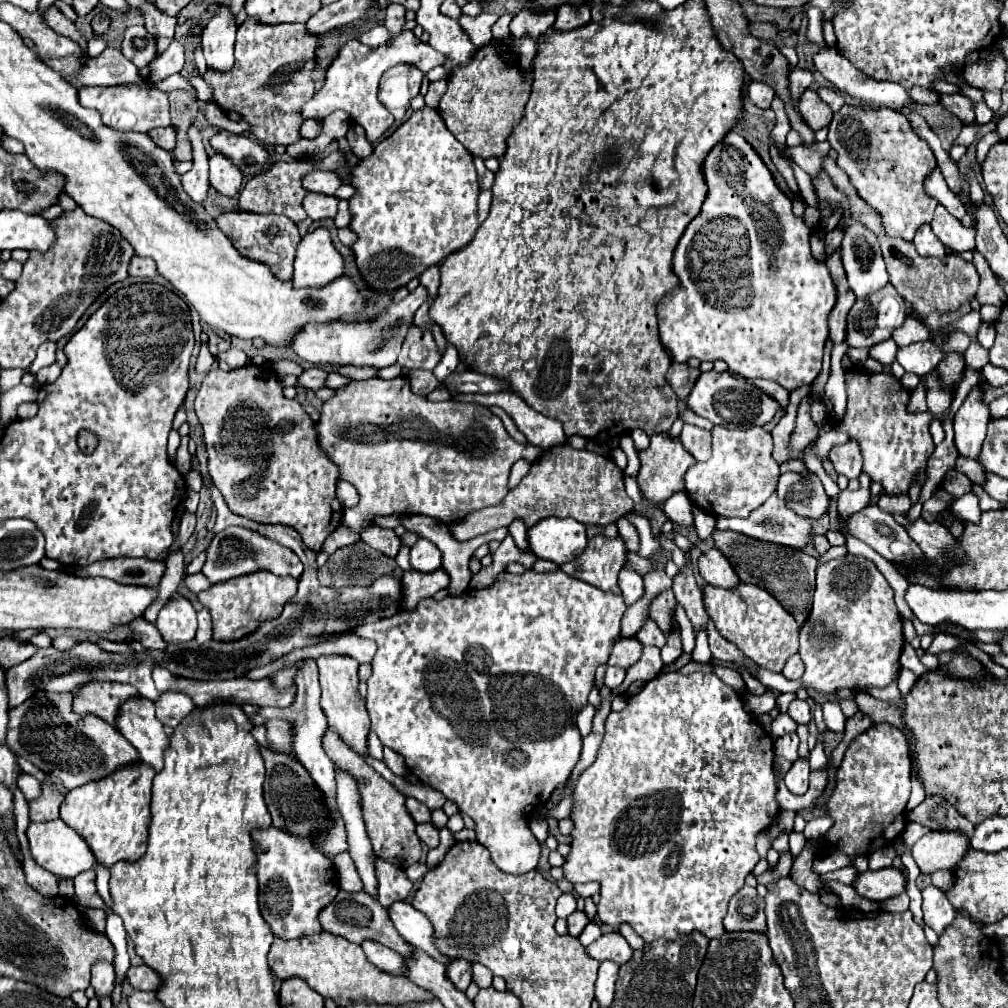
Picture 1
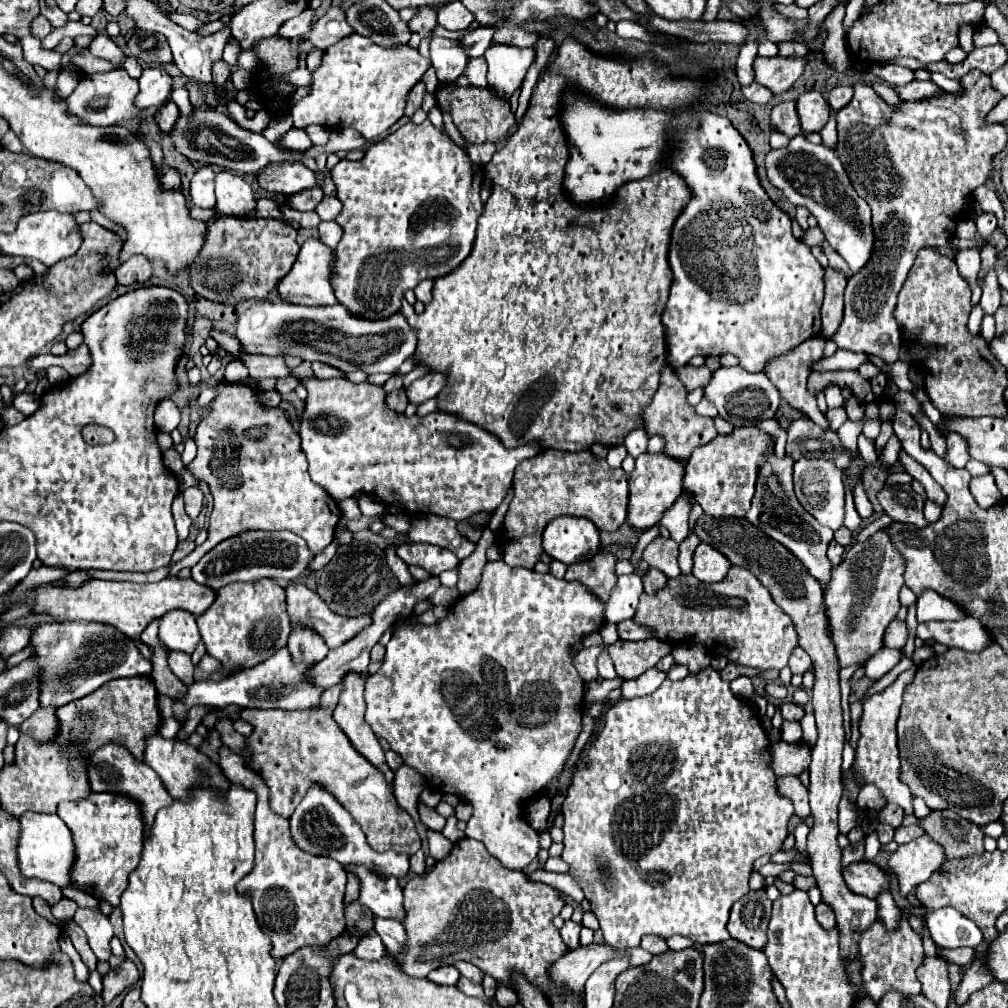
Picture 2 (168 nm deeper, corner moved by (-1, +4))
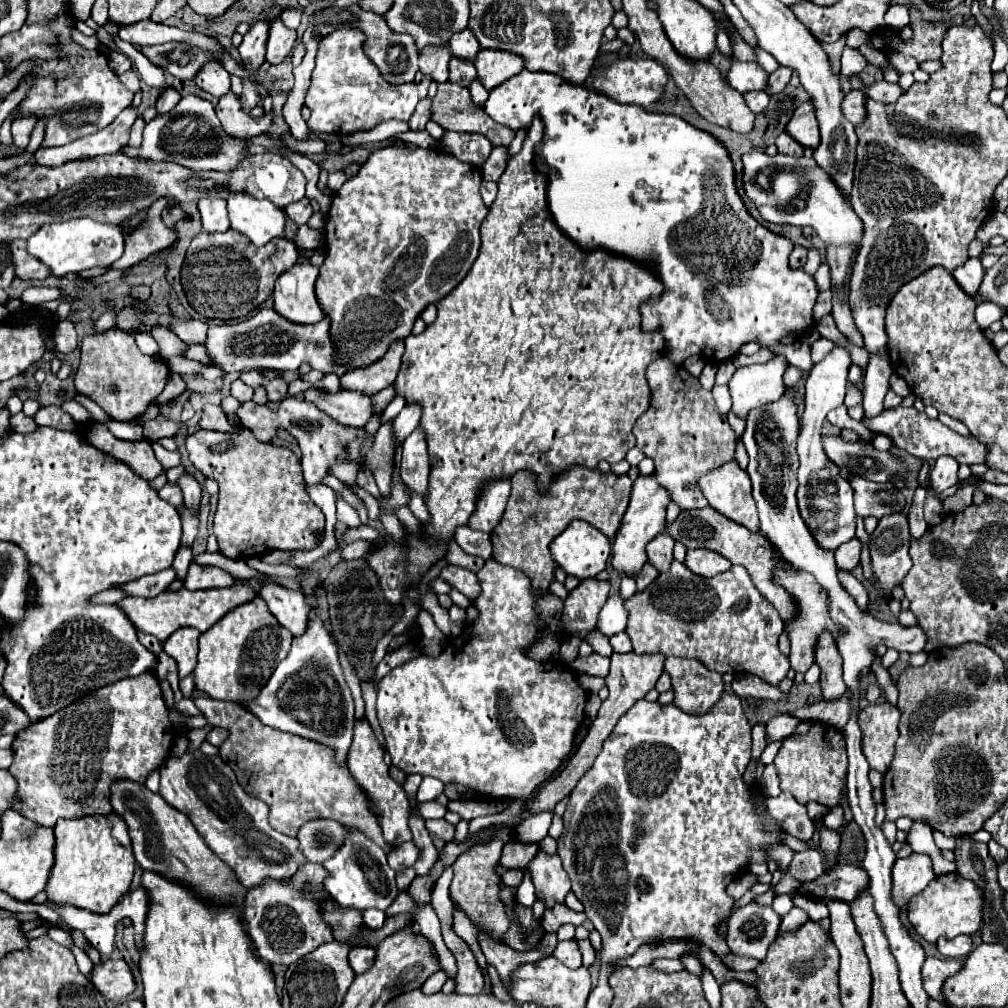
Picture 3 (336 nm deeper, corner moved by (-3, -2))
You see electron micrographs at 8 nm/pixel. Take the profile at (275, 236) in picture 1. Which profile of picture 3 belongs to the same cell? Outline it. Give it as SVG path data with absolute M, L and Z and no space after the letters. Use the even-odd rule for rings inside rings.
M227 229L225 233L199 233L187 249L181 283L197 313L209 319L231 321L257 309L273 293L275 279L291 269L297 259L299 251L295 243L285 237L275 237L259 249L235 229Z

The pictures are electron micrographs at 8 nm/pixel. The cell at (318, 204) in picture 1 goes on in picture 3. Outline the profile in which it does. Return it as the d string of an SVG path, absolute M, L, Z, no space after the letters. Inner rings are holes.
M303 197L301 201L295 201L295 203L287 205L287 207L285 207L285 213L287 213L289 219L293 219L297 225L305 225L305 223L309 221L309 217L311 217L313 211L311 211L309 199Z

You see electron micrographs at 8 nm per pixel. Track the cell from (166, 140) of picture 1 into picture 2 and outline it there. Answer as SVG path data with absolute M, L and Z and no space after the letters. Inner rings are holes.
M167 99L167 101L157 109L155 121L157 121L157 125L159 125L159 129L161 129L163 133L169 133L169 127L173 127L173 123L177 121L177 113L179 113L179 109L177 109L177 105L175 105L171 99Z

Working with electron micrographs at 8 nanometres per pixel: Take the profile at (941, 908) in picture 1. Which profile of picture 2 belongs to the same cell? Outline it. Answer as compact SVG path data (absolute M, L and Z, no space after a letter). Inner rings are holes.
M951 907L931 911L927 915L927 927L931 939L939 947L977 947L983 941L983 933L979 931L979 927Z

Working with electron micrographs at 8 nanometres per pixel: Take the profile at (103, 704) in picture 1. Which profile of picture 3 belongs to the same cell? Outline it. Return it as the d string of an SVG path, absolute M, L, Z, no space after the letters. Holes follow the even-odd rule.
M143 673L105 685L75 701L75 705L69 705L43 721L35 721L17 733L13 743L15 755L9 767L9 773L17 779L17 793L11 809L45 827L53 827L59 817L107 815L113 811L109 805L109 785L115 779L145 783L147 775L169 757L173 739L175 729L167 719L167 705L155 673Z

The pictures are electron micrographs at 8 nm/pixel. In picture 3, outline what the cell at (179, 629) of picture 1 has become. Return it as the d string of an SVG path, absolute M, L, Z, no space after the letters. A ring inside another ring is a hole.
M183 627L183 629L177 629L163 643L165 653L171 655L173 659L177 659L177 663L179 663L179 677L181 679L185 675L189 675L195 669L195 665L197 665L197 639L199 639L199 631L197 629Z

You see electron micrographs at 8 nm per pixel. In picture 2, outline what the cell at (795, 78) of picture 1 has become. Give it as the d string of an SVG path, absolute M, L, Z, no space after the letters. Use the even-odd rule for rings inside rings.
M785 101L785 103L775 105L773 113L771 113L771 125L779 133L787 135L789 139L799 135L801 125L799 125L799 117L797 117L797 111L795 111L795 101Z

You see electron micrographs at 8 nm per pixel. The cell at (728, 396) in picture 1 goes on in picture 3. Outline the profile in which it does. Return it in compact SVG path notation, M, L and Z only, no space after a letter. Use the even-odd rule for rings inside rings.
M775 355L773 361L765 365L739 367L727 383L733 401L731 411L741 419L747 419L747 413L751 409L757 409L759 405L767 405L783 397L783 373L787 365L789 363L783 355Z

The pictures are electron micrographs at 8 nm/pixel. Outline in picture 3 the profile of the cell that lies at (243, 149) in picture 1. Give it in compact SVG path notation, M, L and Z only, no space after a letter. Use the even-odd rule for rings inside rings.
M189 95L189 97L183 97L171 113L157 115L151 123L147 123L143 131L143 145L139 149L125 145L120 152L129 157L173 161L195 171L203 171L203 169L231 171L239 167L247 157L251 157L247 153L247 147L249 147L249 141L223 133L223 127L219 125L215 109L207 99Z

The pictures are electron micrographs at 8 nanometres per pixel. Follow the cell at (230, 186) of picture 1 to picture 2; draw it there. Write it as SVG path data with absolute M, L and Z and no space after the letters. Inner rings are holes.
M221 171L215 177L215 193L217 193L217 207L215 217L207 219L205 223L211 225L221 217L255 217L257 197L249 183L245 183L239 175L231 171Z

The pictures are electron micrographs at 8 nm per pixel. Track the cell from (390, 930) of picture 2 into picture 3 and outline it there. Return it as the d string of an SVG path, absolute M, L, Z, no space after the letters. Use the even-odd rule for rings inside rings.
M367 909L363 913L363 921L367 921L369 929L381 929L385 919L387 919L387 915L383 911L379 911L379 909Z

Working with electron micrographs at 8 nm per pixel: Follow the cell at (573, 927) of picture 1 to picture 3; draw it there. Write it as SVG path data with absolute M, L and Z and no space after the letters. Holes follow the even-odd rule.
M577 939L569 941L559 941L555 953L553 953L561 963L565 963L569 969L577 969L581 965L581 953L577 947Z

